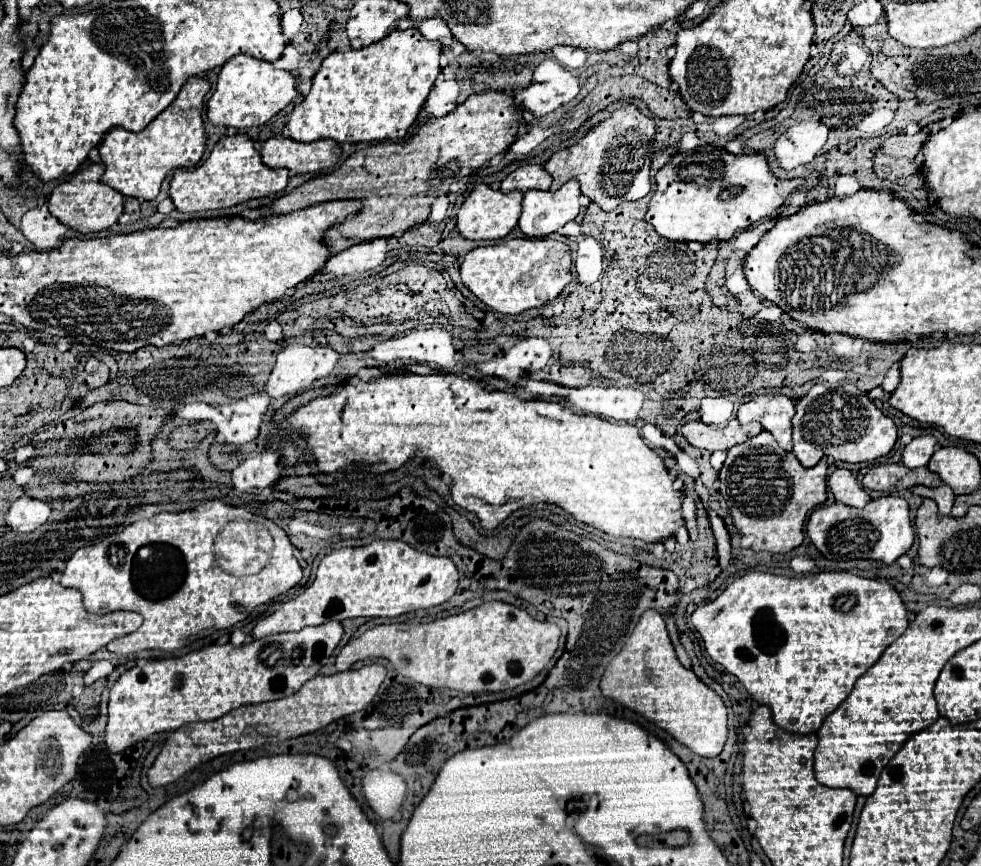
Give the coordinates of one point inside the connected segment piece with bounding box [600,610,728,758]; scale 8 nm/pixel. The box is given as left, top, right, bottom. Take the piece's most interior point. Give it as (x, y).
(646, 676)

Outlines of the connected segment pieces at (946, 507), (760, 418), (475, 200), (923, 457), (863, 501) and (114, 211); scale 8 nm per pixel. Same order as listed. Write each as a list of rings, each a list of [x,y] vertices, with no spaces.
[[[940,484],[938,488],[934,488],[934,500],[936,500],[936,504],[938,504],[940,514],[950,514],[952,504],[954,504],[954,498],[956,498],[956,494],[952,492],[950,486]]]
[[[782,394],[752,396],[752,400],[744,402],[738,410],[738,420],[742,424],[748,424],[752,420],[760,422],[764,430],[772,432],[772,436],[784,450],[792,450],[792,438],[790,438],[792,416],[794,416],[794,402]]]
[[[478,184],[468,198],[464,200],[462,208],[458,210],[458,230],[464,238],[468,240],[498,240],[508,236],[508,232],[516,226],[518,218],[520,218],[520,204],[522,204],[522,192],[520,190],[512,190],[508,194],[500,192],[500,190],[492,190],[486,184]]]
[[[918,436],[914,438],[902,452],[902,464],[908,468],[920,468],[926,466],[930,456],[936,450],[936,438],[934,436]]]
[[[836,468],[828,478],[828,486],[836,502],[842,502],[846,506],[864,508],[870,502],[870,496],[866,494],[866,490],[856,482],[852,472],[846,468]]]
[[[90,164],[82,170],[78,170],[76,174],[70,176],[70,180],[58,184],[54,188],[54,192],[48,198],[48,210],[52,216],[56,216],[62,224],[88,234],[88,232],[100,232],[110,228],[112,224],[118,222],[118,216],[122,214],[122,206],[124,206],[124,196],[120,192],[116,192],[114,188],[102,184],[100,176],[104,174],[104,164]]]

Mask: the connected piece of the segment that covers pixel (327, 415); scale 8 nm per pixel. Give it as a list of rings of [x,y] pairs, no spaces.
[[[396,374],[396,376],[386,376],[380,380],[370,380],[362,382],[358,378],[350,378],[342,388],[332,392],[330,396],[314,398],[306,406],[298,408],[284,424],[284,428],[294,428],[300,430],[302,434],[308,436],[310,444],[310,454],[318,462],[320,472],[330,472],[334,474],[338,468],[352,464],[352,462],[366,462],[372,464],[378,472],[388,472],[400,468],[408,458],[417,458],[419,461],[432,460],[442,474],[448,474],[452,478],[452,498],[458,506],[474,512],[480,518],[480,524],[484,530],[494,530],[504,518],[508,518],[514,510],[530,506],[534,502],[552,502],[562,506],[566,512],[570,512],[578,522],[586,522],[592,528],[598,528],[602,532],[608,532],[610,536],[632,536],[640,538],[644,542],[662,542],[664,538],[672,536],[676,532],[676,526],[684,522],[682,518],[682,500],[680,492],[672,486],[672,478],[662,462],[662,458],[644,444],[644,440],[638,434],[638,428],[634,424],[618,424],[618,422],[608,422],[606,418],[594,416],[594,414],[574,414],[571,408],[563,407],[557,402],[544,400],[522,400],[515,393],[505,391],[488,391],[482,386],[478,386],[476,380],[468,378],[462,380],[458,374],[434,374],[434,376],[418,376],[418,374]]]

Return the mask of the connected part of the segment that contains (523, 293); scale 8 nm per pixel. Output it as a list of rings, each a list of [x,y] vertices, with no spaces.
[[[506,238],[492,246],[474,248],[464,256],[460,264],[460,278],[466,288],[476,294],[484,304],[494,308],[500,314],[520,314],[524,310],[542,306],[554,300],[570,282],[572,282],[572,260],[566,244],[552,238]]]

